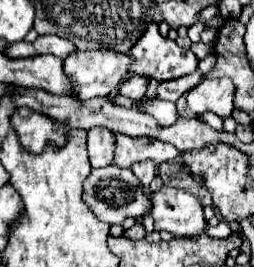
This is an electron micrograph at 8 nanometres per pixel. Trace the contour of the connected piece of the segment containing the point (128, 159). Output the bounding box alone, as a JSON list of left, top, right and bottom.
[115,135,179,167]

